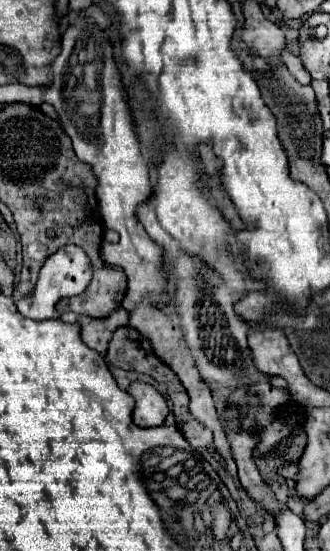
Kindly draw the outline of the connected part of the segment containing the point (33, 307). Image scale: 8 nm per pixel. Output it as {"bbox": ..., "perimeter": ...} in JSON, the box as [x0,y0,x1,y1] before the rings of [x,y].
{"bbox":[17,245,93,321],"perimeter":[[[77,245],[61,247],[41,267],[35,291],[31,295],[23,297],[21,301],[17,301],[19,313],[23,313],[25,317],[31,317],[33,321],[53,319],[55,317],[55,303],[63,297],[73,297],[75,293],[83,293],[83,289],[87,289],[87,285],[91,281],[91,273],[93,273],[93,269],[91,269],[89,257],[85,255],[85,251],[81,247],[77,247]]]}

